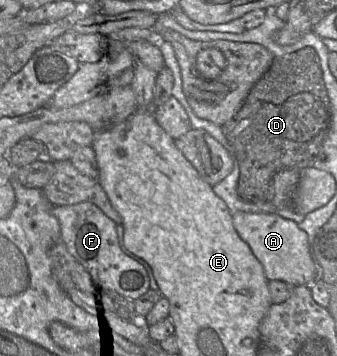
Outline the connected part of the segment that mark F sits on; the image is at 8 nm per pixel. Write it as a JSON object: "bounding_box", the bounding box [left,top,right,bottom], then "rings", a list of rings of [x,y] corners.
{"bounding_box":[52,202,150,300],"rings":[[[89,202],[55,206],[52,213],[60,223],[60,240],[76,261],[85,268],[99,291],[136,300],[150,289],[148,272],[142,264],[122,250],[118,240],[117,224],[97,206]]]}

